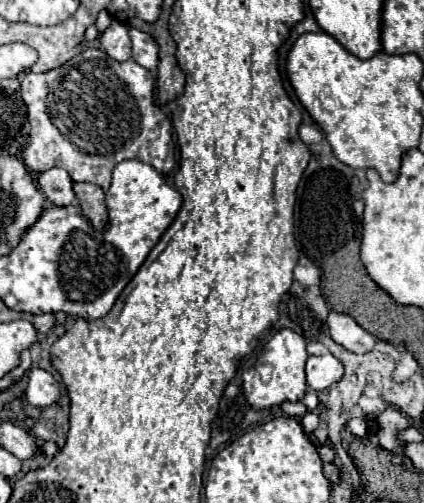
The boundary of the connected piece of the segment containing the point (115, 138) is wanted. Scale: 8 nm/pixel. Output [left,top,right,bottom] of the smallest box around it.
[20,49,174,191]

